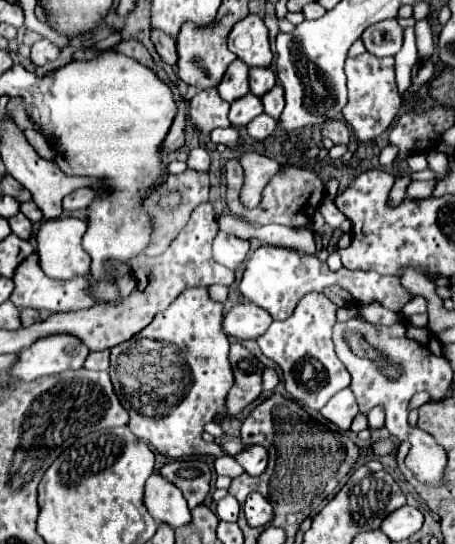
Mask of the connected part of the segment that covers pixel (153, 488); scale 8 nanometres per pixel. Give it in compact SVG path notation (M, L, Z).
M152 474L148 478L144 504L156 522L168 524L172 528L186 526L192 520L182 492L160 474Z

